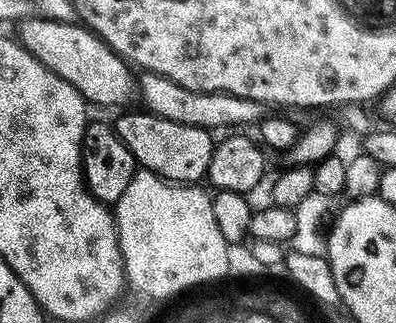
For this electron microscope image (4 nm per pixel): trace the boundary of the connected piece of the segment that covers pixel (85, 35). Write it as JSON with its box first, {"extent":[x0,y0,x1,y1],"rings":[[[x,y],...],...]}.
{"extent":[16,17,135,107],"rings":[[[26,17],[17,22],[16,29],[18,29],[18,33],[16,32],[18,44],[23,45],[37,61],[44,63],[44,67],[48,67],[48,71],[52,71],[56,75],[60,75],[60,79],[72,83],[72,87],[76,87],[76,91],[80,91],[82,98],[91,106],[122,105],[118,107],[126,107],[129,106],[126,104],[130,100],[135,100],[135,70],[123,61],[105,41],[101,41],[97,33],[87,29],[85,25],[74,21],[53,21],[52,19],[40,19],[39,17]]]}

